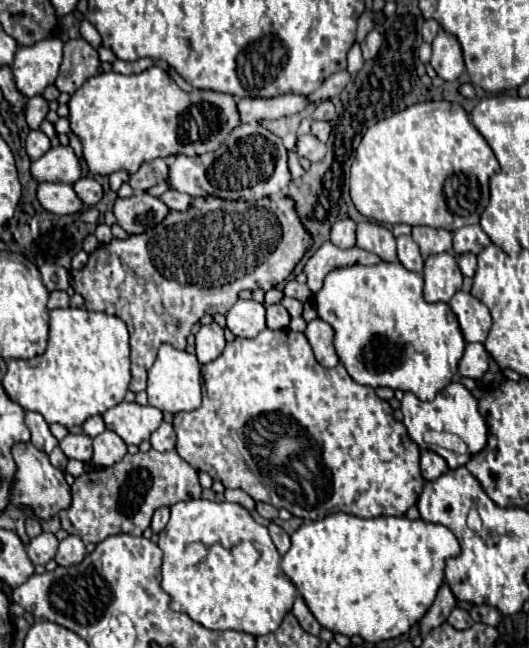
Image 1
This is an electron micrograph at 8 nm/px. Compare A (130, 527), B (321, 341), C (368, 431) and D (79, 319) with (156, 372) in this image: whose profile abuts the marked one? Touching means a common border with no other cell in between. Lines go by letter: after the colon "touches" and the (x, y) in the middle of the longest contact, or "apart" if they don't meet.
A: apart
B: apart
C: touches (201, 395)
D: apart

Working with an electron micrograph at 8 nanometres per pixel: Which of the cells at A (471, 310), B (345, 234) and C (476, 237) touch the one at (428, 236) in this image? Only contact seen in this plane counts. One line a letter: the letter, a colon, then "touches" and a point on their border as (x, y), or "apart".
A: apart
B: apart
C: touches (452, 242)

